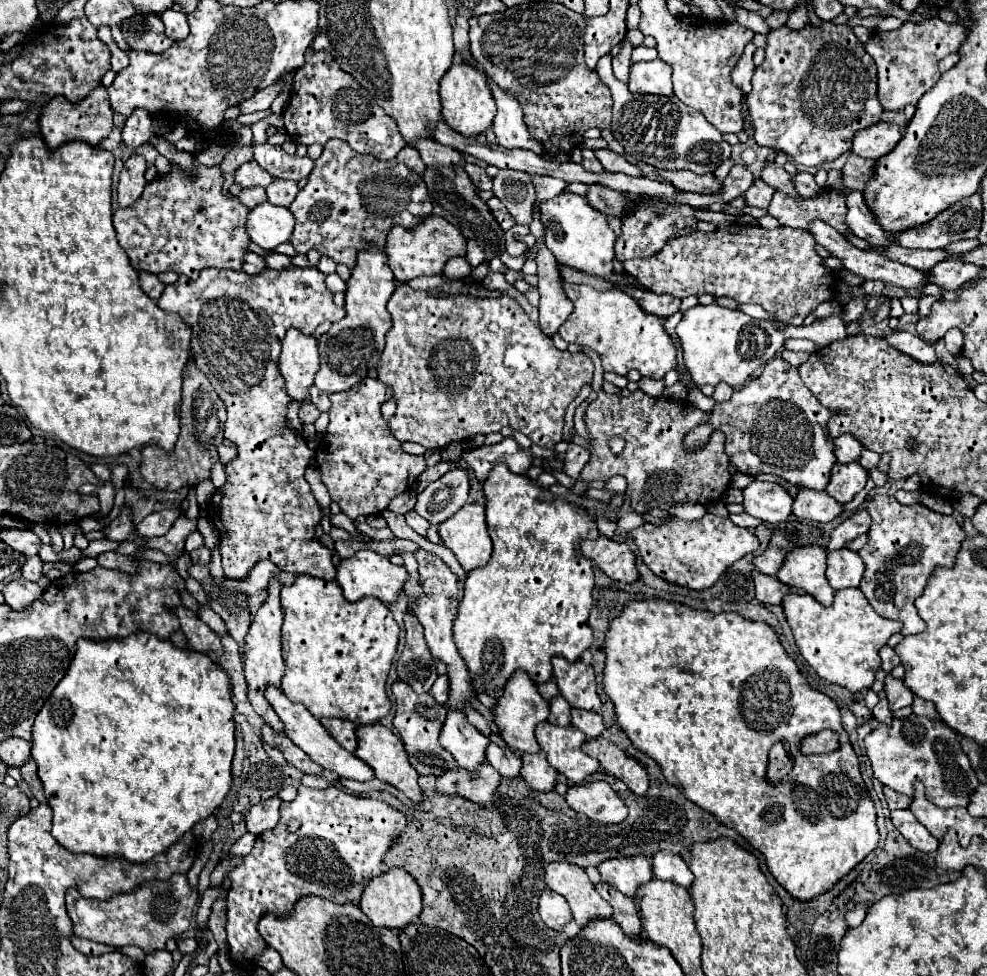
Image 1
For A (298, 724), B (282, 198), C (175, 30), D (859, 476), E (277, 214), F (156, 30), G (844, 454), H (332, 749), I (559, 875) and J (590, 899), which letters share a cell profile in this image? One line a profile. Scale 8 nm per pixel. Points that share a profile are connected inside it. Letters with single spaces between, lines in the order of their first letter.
A H
B
C
D
E
F
G
I J

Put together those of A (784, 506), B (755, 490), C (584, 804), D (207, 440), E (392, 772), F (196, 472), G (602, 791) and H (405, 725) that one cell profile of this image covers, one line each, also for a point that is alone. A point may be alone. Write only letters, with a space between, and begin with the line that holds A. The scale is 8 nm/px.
A B
C G
D F
E
H

